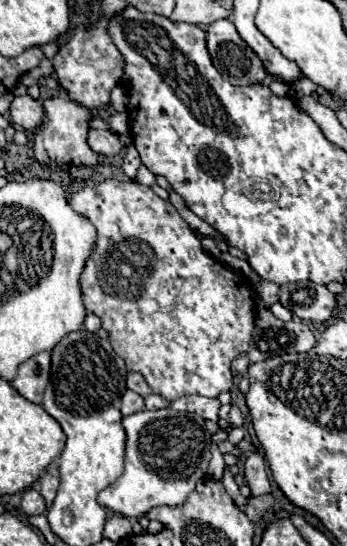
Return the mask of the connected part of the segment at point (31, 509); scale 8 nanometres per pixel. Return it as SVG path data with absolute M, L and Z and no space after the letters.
M28 489L22 497L20 509L24 511L24 515L44 515L46 513L44 497L40 497L40 493L36 489Z

